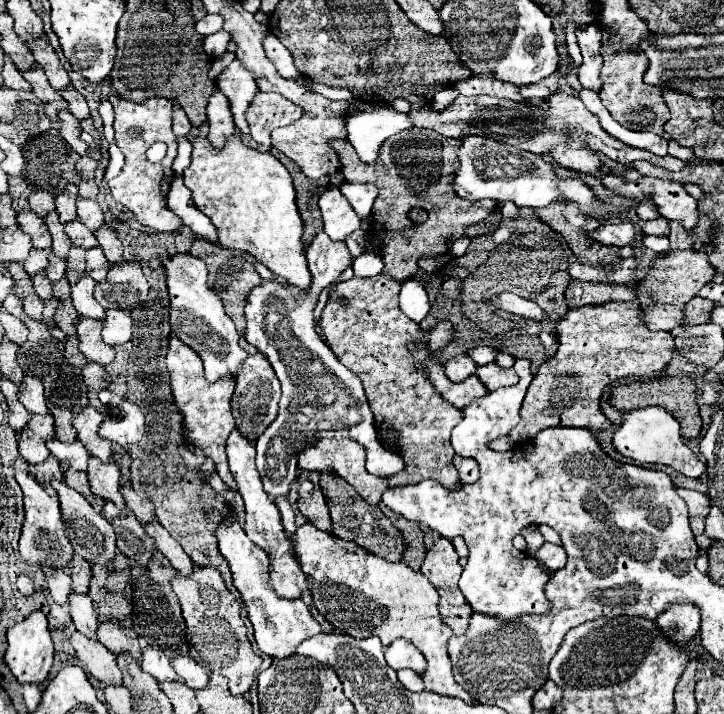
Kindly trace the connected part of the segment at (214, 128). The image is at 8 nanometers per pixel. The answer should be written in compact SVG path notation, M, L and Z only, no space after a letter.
M217 90L209 98L207 118L209 118L209 140L213 142L213 146L221 148L221 144L225 144L227 136L237 134L233 114L231 114L231 108L229 108L229 100L221 90Z

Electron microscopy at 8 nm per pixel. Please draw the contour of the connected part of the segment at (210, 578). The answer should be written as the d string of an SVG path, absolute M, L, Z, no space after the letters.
M195 566L189 576L173 576L171 586L179 598L181 614L187 624L187 640L193 648L191 656L205 670L225 676L233 694L249 692L249 686L255 678L255 670L261 666L261 656L253 652L251 642L247 640L247 628L239 616L241 606L225 588L221 574L211 566Z

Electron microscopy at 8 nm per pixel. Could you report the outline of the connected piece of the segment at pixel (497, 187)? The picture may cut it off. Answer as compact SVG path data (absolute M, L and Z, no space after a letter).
M467 134L461 138L459 148L459 168L453 172L453 192L465 200L491 198L497 202L515 202L523 208L543 208L551 202L577 202L581 208L599 208L601 202L591 194L591 190L581 184L579 178L559 180L553 168L537 154L519 150L517 146L499 144L497 140Z

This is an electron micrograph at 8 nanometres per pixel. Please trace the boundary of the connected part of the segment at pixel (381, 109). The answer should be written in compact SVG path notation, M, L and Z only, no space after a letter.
M349 102L349 108L353 108L345 114L345 130L349 134L349 142L361 160L369 164L371 160L377 160L381 142L413 126L409 114L397 112L389 104Z

